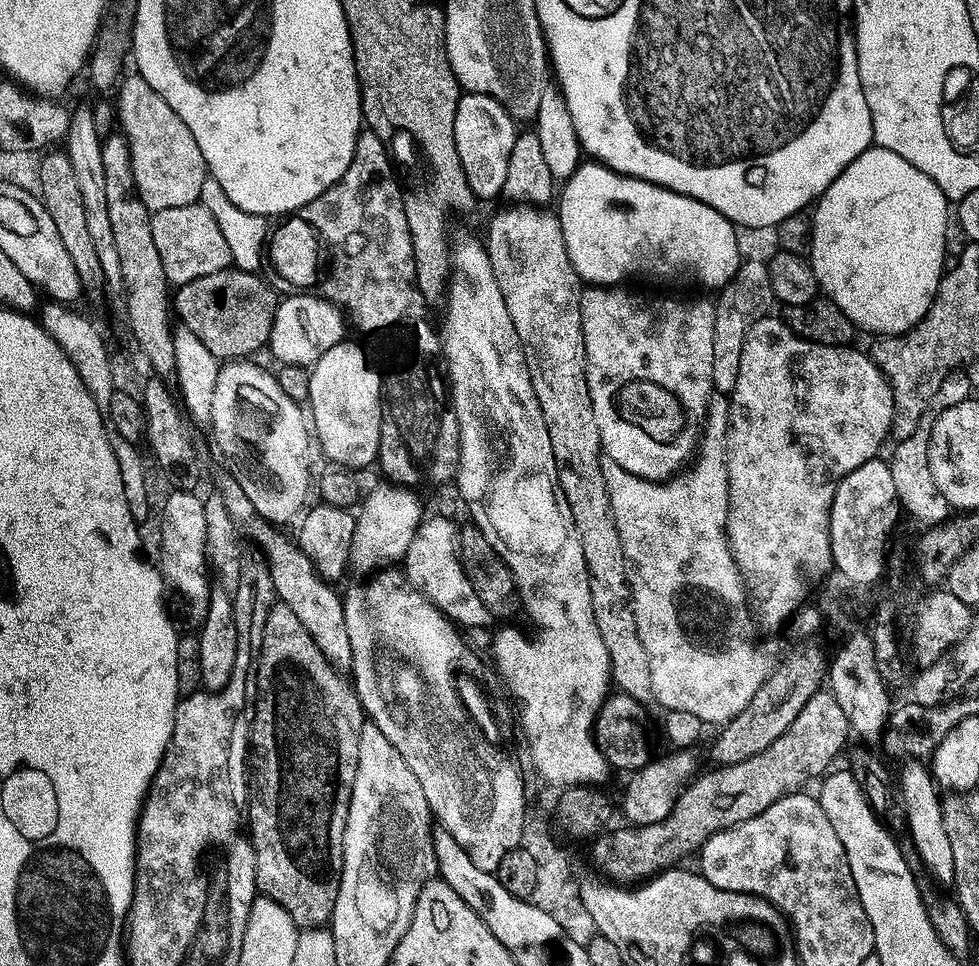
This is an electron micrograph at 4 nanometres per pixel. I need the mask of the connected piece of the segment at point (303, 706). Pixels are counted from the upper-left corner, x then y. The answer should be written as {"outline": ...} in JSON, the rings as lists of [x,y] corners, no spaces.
{"outline":[[[277,603],[273,607],[272,611],[268,614],[268,621],[262,625],[262,632],[264,632],[264,645],[258,648],[258,676],[261,681],[268,680],[268,692],[272,695],[272,700],[261,699],[258,707],[254,712],[254,723],[250,728],[250,768],[254,773],[254,799],[251,801],[250,807],[246,813],[246,824],[250,829],[250,839],[252,842],[252,848],[256,851],[256,882],[259,891],[263,893],[267,899],[278,902],[284,907],[287,912],[294,918],[296,927],[301,930],[307,929],[323,929],[325,926],[331,925],[332,915],[334,914],[334,906],[338,902],[338,894],[340,893],[340,883],[342,882],[342,874],[344,873],[344,839],[346,838],[346,826],[348,825],[348,815],[350,814],[350,802],[352,801],[352,795],[354,794],[354,782],[356,781],[356,775],[358,774],[358,758],[360,757],[360,739],[362,738],[362,730],[366,726],[366,713],[364,705],[361,704],[360,697],[357,695],[357,689],[353,687],[351,683],[348,684],[343,680],[345,678],[337,668],[334,667],[326,658],[325,654],[322,654],[322,650],[314,642],[314,638],[310,636],[305,626],[302,626],[301,619],[298,618],[294,611],[287,608],[283,603]]]}

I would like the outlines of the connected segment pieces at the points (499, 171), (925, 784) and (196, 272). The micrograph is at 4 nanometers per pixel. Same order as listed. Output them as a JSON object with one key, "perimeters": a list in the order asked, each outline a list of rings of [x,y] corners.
{"perimeters":[[[[461,95],[455,119],[455,145],[472,193],[479,201],[494,200],[504,193],[513,154],[519,136],[518,126],[505,107],[488,95]]],[[[925,767],[907,768],[900,774],[898,788],[902,793],[902,803],[906,809],[906,824],[909,831],[912,830],[912,840],[916,843],[916,852],[928,867],[929,874],[938,883],[952,886],[955,882],[954,851],[946,834],[941,789],[937,787],[933,773]]],[[[191,204],[178,210],[162,210],[152,217],[153,234],[158,253],[162,256],[162,263],[166,270],[166,278],[172,286],[181,286],[194,282],[196,279],[206,278],[207,275],[226,271],[233,263],[232,251],[218,226],[218,222],[210,214],[210,210],[203,204]]]]}

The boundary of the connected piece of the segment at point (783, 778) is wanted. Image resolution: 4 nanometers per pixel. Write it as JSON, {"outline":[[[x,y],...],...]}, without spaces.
{"outline":[[[820,691],[802,710],[802,714],[798,715],[797,721],[790,726],[786,734],[774,742],[765,753],[758,754],[741,765],[717,767],[714,772],[706,776],[701,775],[680,797],[676,808],[661,824],[646,825],[637,830],[629,830],[630,832],[616,832],[613,836],[601,835],[591,845],[592,860],[605,872],[604,876],[609,881],[620,886],[636,886],[652,880],[668,869],[675,869],[681,863],[679,860],[684,860],[687,856],[695,857],[714,834],[750,822],[750,818],[758,818],[758,814],[770,810],[770,806],[774,806],[782,798],[799,793],[805,787],[803,784],[810,783],[815,776],[823,777],[823,772],[839,758],[840,751],[847,746],[848,734],[850,735],[850,725],[842,706],[831,691]]]}

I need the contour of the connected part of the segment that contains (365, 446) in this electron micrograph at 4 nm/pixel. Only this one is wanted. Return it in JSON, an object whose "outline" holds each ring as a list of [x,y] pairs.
{"outline":[[[340,343],[311,369],[309,382],[310,420],[314,425],[314,436],[324,447],[333,465],[349,470],[361,470],[375,465],[380,459],[380,443],[382,442],[382,426],[384,425],[384,410],[386,407],[386,388],[380,385],[380,376],[374,365],[368,361],[368,356],[356,344]]]}

